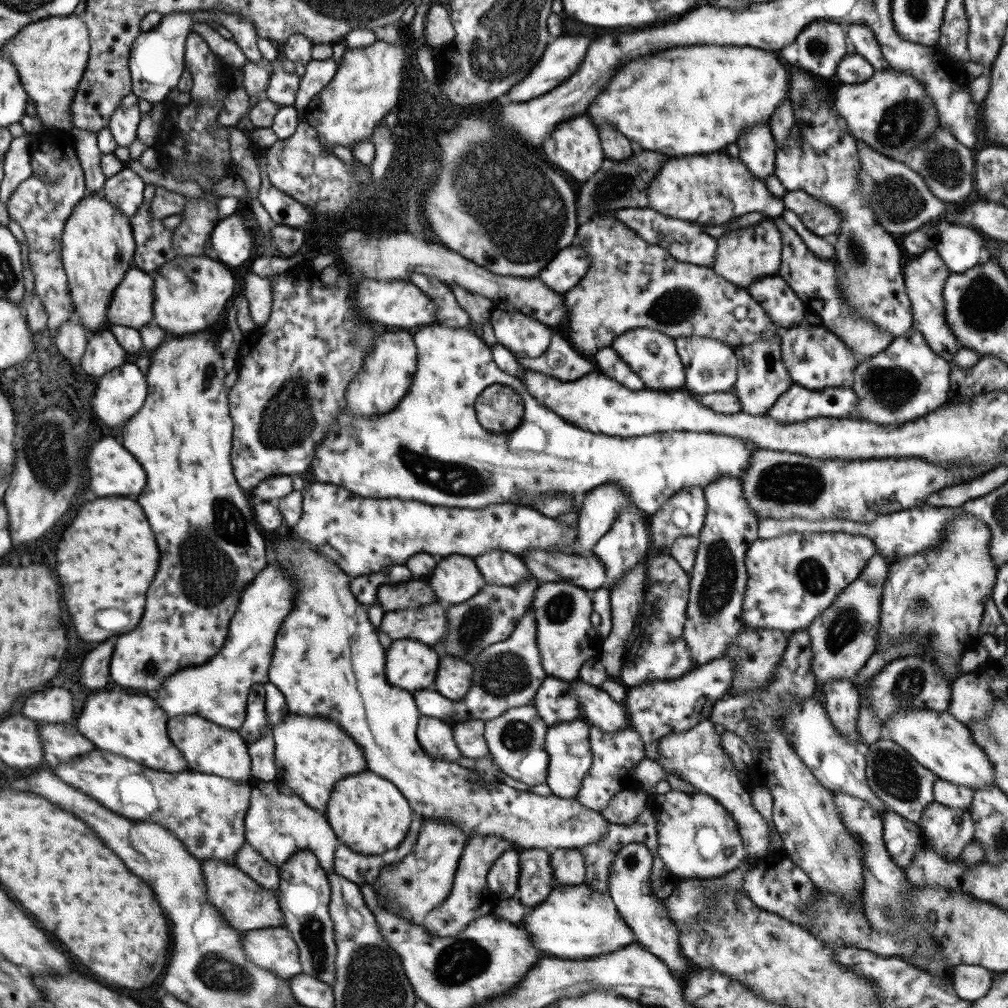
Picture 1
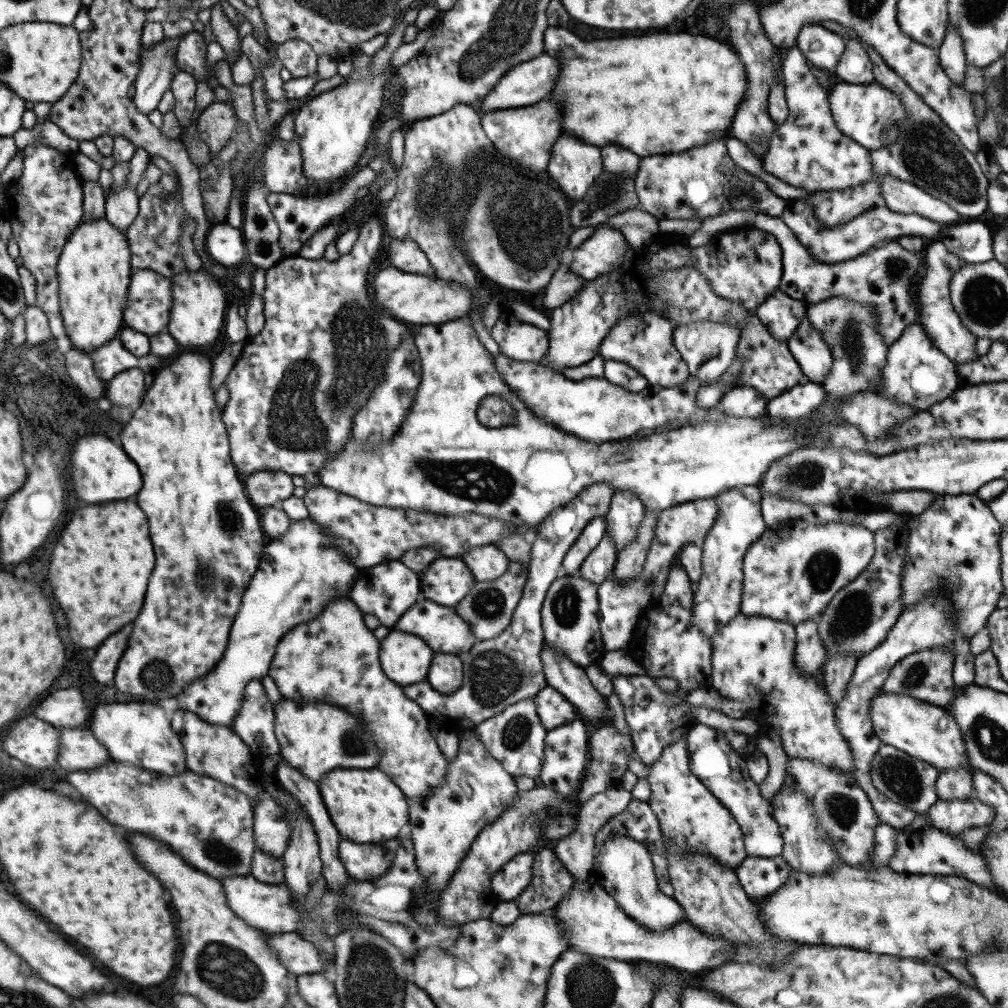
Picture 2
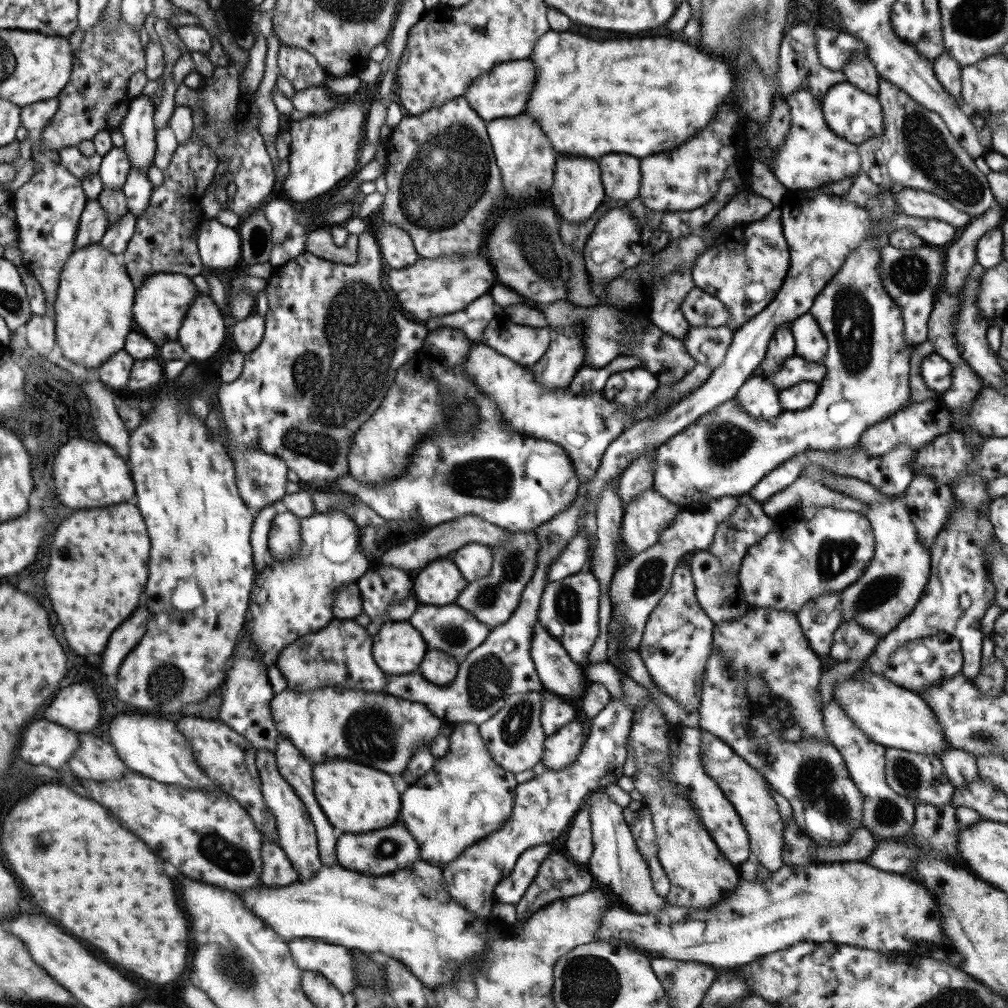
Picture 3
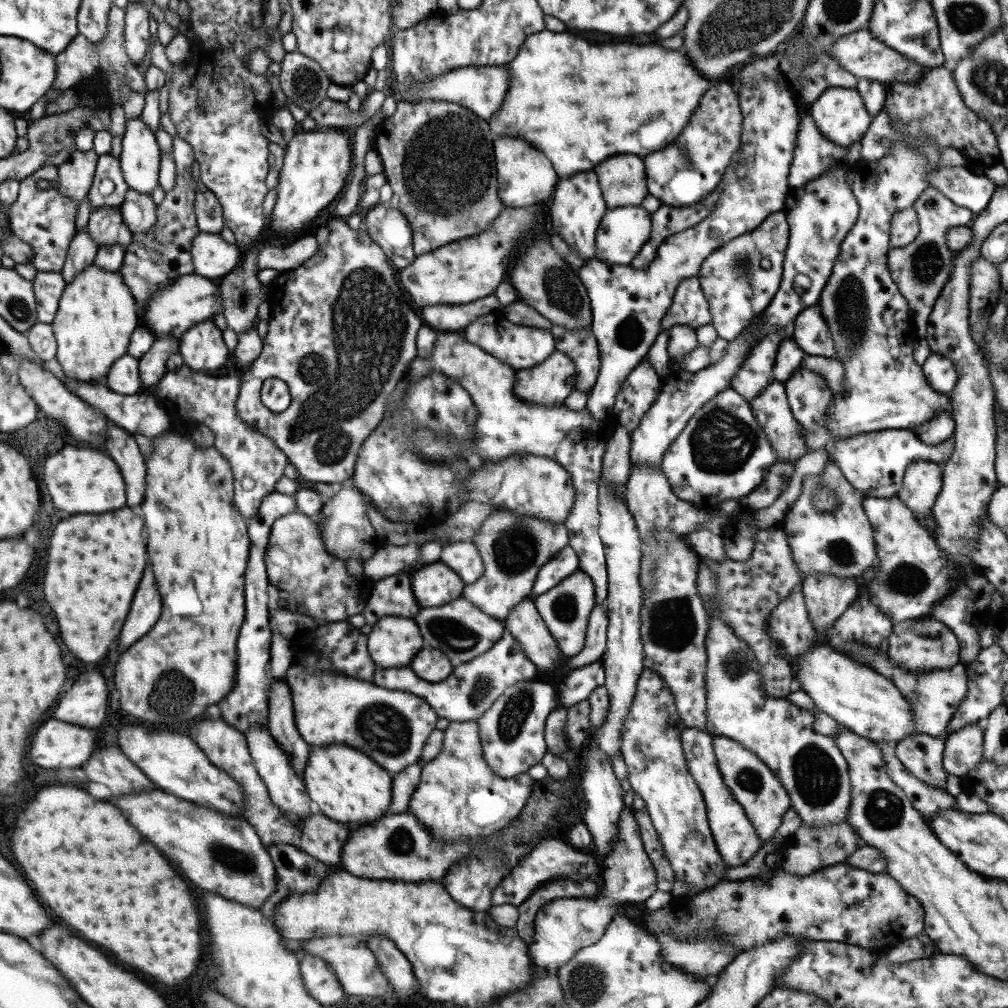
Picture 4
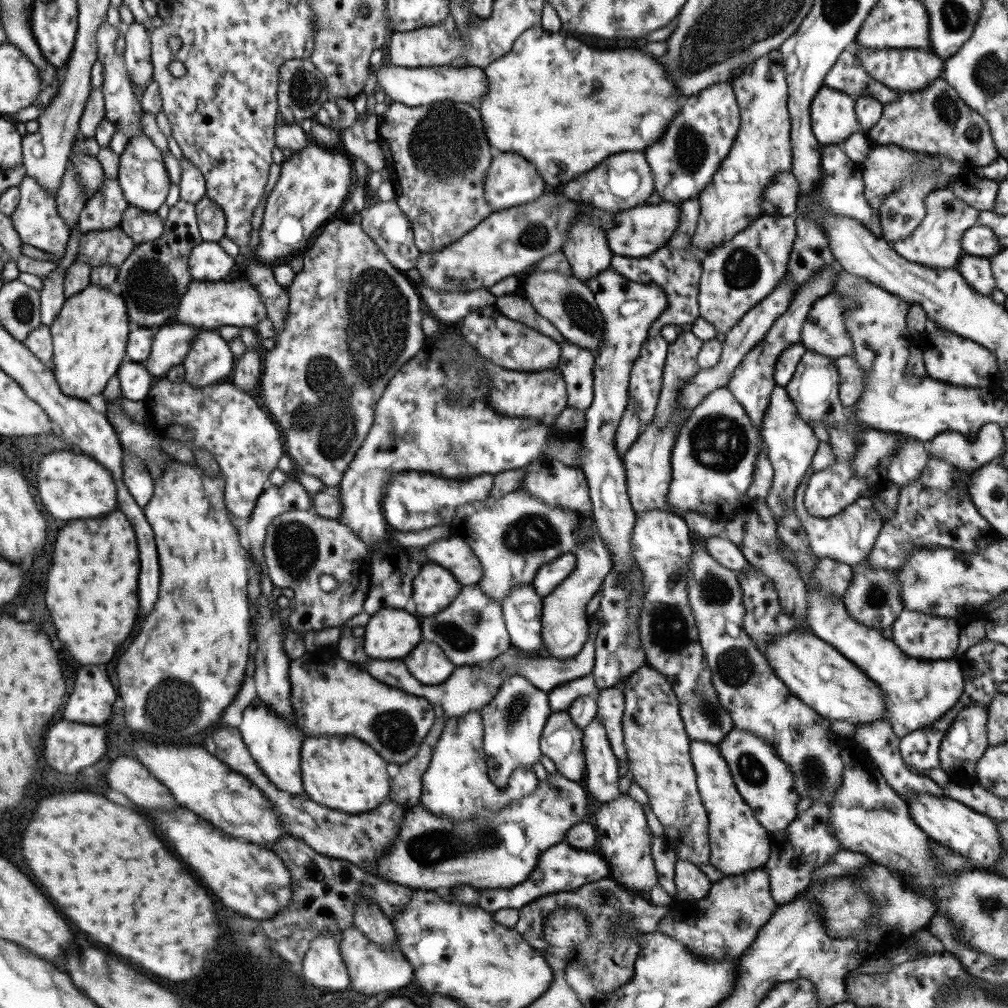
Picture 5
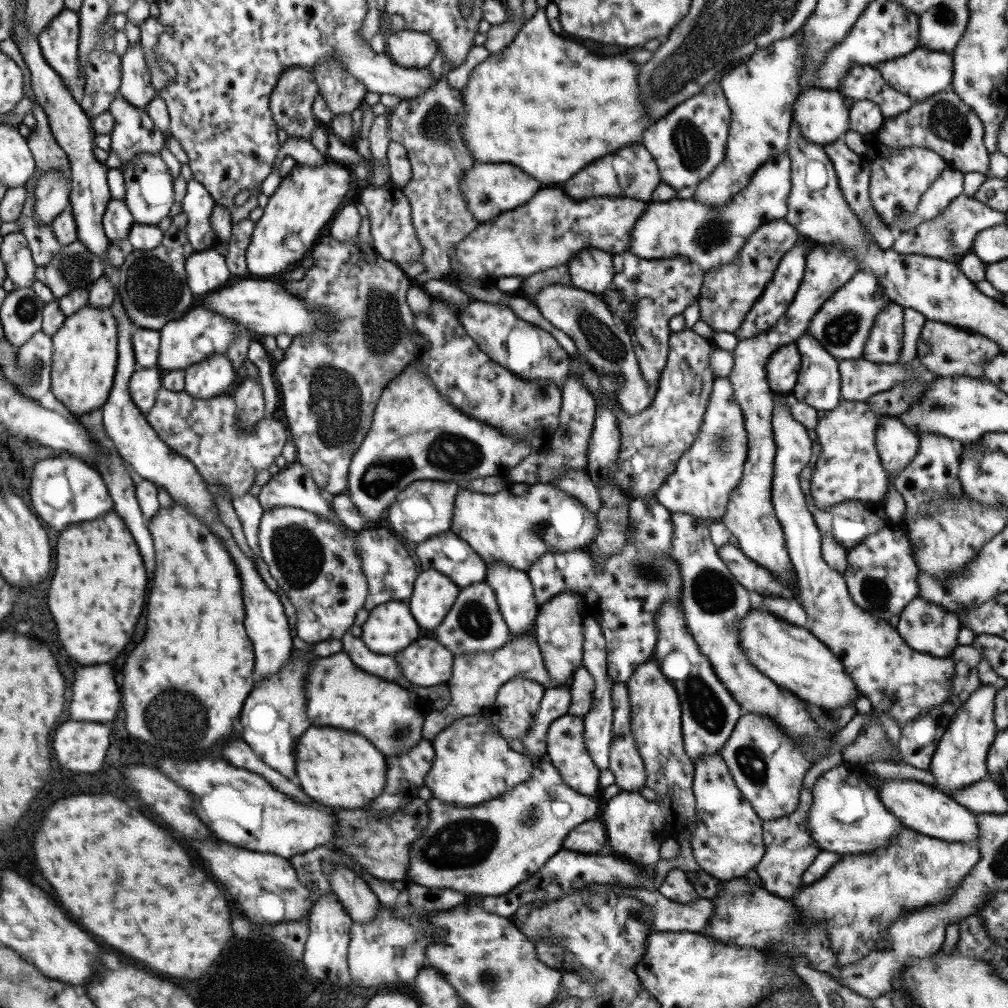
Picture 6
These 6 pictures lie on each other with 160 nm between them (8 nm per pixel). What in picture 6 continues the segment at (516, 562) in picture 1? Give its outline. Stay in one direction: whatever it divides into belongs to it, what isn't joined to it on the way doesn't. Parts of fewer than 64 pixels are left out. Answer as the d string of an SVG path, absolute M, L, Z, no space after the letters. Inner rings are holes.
M449 530L417 544L415 556L423 568L441 572L460 588L481 582L486 575L484 562L469 543Z

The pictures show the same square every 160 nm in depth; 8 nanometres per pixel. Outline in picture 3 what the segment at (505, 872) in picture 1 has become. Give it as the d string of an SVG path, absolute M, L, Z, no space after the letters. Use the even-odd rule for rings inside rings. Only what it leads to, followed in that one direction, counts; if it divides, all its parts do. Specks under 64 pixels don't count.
M549 843L524 850L515 861L507 876L495 883L493 892L497 902L514 905L528 889L537 874L541 861L553 853Z

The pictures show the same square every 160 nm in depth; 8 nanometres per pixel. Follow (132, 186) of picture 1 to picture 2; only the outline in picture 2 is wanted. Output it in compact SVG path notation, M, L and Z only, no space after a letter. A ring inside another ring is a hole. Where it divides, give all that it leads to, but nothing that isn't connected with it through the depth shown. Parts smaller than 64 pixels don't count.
M125 181L118 191L111 191L104 197L104 217L121 232L133 222L138 213L138 197L135 189Z

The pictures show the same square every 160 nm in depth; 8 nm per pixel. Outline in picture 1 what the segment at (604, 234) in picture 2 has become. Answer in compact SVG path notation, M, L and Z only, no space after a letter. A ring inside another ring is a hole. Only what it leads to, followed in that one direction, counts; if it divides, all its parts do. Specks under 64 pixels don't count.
M578 244L561 248L544 268L538 272L538 278L556 293L565 293L577 284L587 272L589 264L586 252Z

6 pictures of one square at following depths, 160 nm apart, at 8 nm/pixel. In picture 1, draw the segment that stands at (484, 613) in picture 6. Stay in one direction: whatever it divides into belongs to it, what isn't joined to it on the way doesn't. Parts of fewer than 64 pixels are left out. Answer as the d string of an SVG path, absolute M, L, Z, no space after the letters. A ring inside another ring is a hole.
M435 602L421 608L385 612L377 630L385 632L391 640L411 638L423 644L435 644L445 636L447 617L445 608L437 606Z

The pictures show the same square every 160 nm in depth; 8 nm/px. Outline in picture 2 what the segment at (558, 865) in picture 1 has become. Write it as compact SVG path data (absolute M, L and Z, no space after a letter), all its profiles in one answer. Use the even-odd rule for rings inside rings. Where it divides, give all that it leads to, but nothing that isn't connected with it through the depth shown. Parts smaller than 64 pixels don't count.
M611 786L605 792L594 794L581 805L577 807L576 827L569 836L558 839L557 844L552 849L555 856L561 861L565 870L572 876L575 882L591 879L592 864L594 863L594 834L597 829L607 822L612 816L623 812L627 805L632 801L628 791L621 786Z

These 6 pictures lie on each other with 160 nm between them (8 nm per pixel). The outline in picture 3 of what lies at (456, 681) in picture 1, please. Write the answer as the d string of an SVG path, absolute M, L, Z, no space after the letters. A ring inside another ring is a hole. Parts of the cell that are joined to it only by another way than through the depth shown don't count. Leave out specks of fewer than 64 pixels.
M429 650L421 664L419 664L419 672L425 680L429 680L431 684L437 684L437 686L443 686L443 684L449 684L453 678L455 678L455 672L457 672L457 661L447 654L443 654L439 650Z

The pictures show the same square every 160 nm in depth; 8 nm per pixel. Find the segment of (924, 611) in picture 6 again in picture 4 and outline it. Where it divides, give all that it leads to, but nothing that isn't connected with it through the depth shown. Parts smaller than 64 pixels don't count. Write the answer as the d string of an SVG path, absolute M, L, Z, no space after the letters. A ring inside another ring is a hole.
M927 616L892 624L892 631L888 636L886 656L889 658L888 661L897 668L909 672L929 672L934 668L950 668L959 663L959 648L954 633L944 624Z

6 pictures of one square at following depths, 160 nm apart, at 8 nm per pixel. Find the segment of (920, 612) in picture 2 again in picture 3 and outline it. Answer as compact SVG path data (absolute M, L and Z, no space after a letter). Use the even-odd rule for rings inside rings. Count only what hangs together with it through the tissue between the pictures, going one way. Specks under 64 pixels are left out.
M963 475L948 485L952 492L951 498L957 502L957 511L946 520L946 525L938 532L930 548L929 582L925 584L911 612L877 641L859 668L862 672L881 675L884 664L897 648L910 640L933 636L935 632L947 632L959 641L962 652L960 673L965 678L971 680L981 671L980 648L983 636L979 631L979 620L994 596L994 587L988 580L982 561L982 548L993 534L992 524L983 515L983 508L988 508L990 502L986 493L989 481L977 475ZM833 698L822 705L821 722L823 730L842 756L853 784L862 796L862 826L870 830L879 840L901 839L908 835L914 821L914 804L905 796L899 796L885 784L884 752L885 747L869 740L864 732L845 714Z

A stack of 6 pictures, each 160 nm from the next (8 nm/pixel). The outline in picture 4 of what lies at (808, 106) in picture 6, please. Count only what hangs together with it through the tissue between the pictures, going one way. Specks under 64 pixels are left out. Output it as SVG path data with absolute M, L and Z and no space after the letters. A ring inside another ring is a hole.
M827 88L810 105L809 113L822 136L838 147L847 148L851 144L858 143L872 121L872 117L861 102L861 96L851 88Z

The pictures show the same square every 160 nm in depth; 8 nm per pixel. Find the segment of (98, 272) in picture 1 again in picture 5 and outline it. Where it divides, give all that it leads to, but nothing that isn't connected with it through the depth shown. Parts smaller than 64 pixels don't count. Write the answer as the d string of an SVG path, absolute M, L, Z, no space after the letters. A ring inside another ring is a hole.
M89 282L79 292L64 299L56 319L48 327L52 338L51 371L60 391L67 396L81 400L102 394L105 384L116 373L117 367L126 355L127 337L132 329L124 298L115 288L100 287Z

